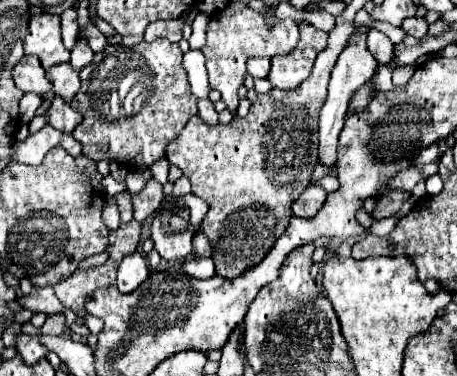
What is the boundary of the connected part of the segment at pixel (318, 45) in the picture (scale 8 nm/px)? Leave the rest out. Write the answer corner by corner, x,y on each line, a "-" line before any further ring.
301,21
299,31
301,39
295,51
291,55
271,59
271,73
267,79
277,89
299,87
299,83
303,83
303,79
307,79
307,75
311,73
317,53
323,51
323,47
327,47
327,33
313,27
311,23

